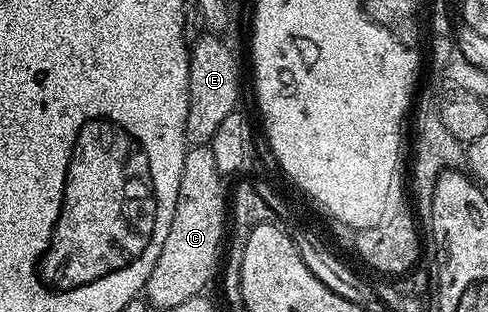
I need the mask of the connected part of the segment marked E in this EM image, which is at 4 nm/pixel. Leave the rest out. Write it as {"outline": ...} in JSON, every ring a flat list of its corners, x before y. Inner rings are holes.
{"outline":[[205,33,191,44,189,61,189,105,185,139,189,146,207,146,220,123,237,108,240,69,229,47,217,34]]}

